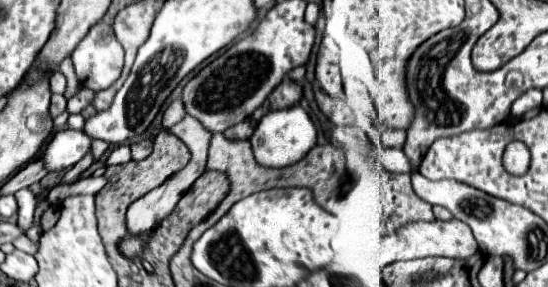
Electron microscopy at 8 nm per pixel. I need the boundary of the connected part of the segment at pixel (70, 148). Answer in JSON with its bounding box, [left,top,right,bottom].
[41,129,93,171]

